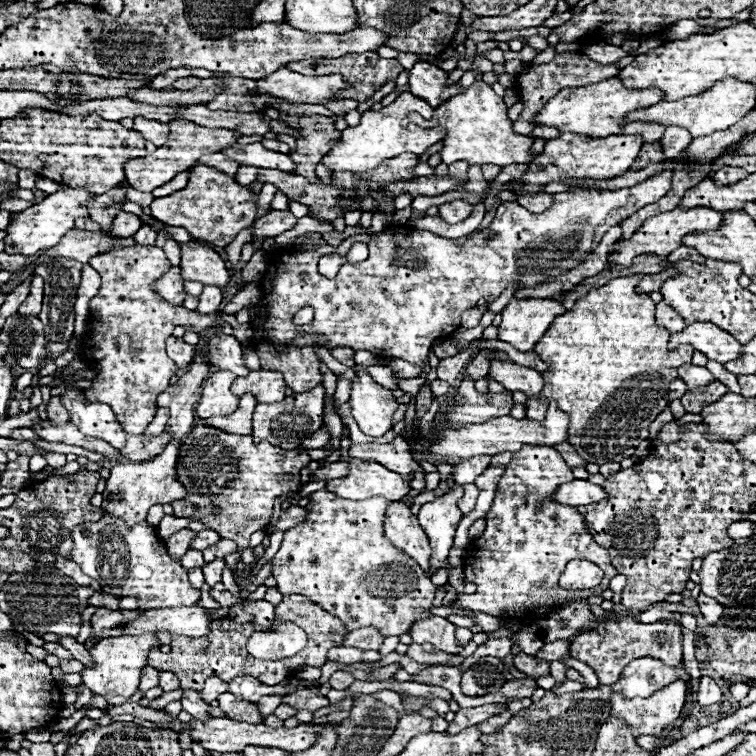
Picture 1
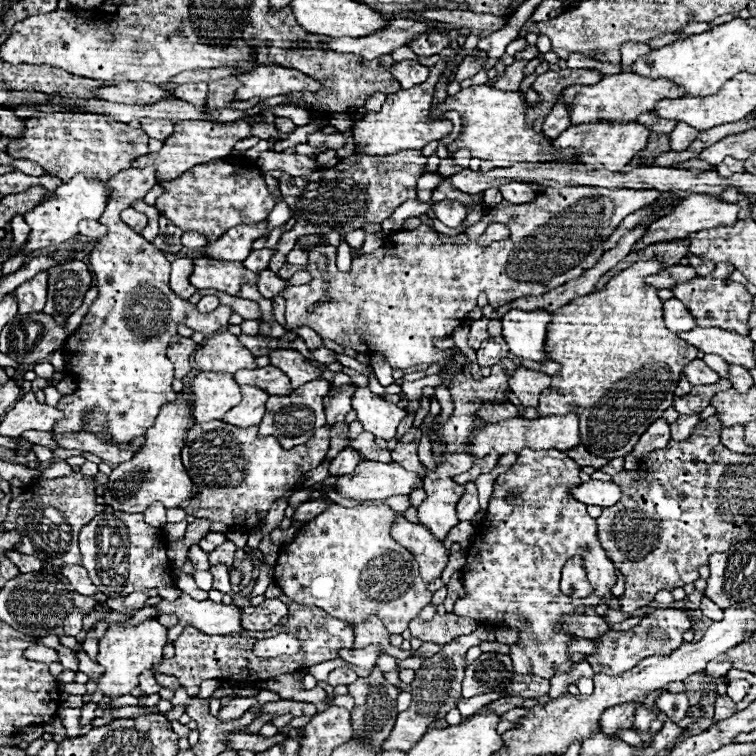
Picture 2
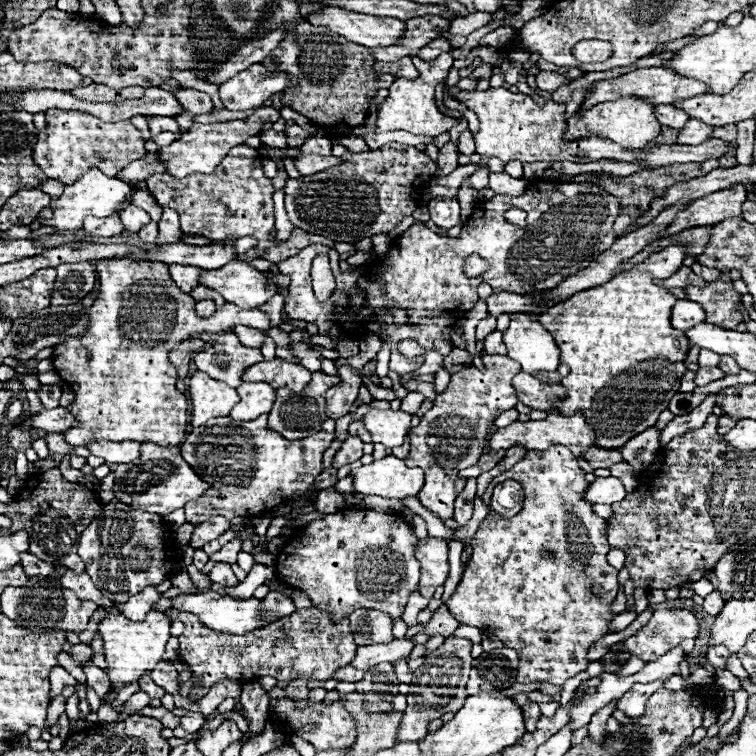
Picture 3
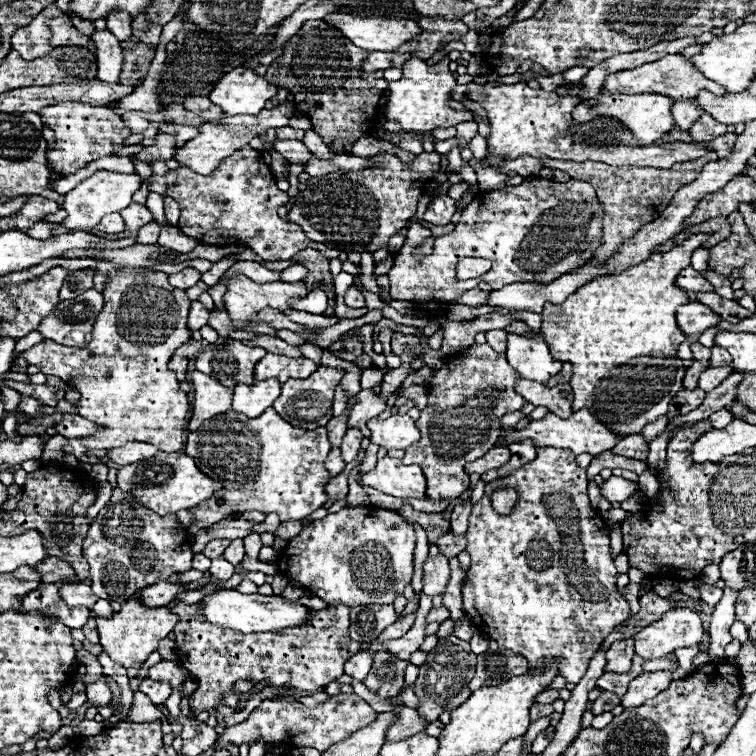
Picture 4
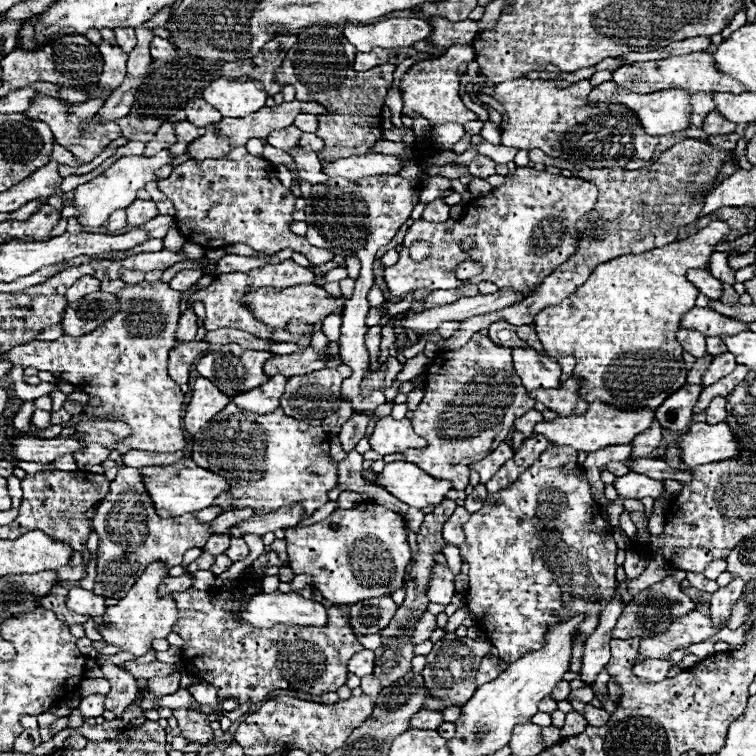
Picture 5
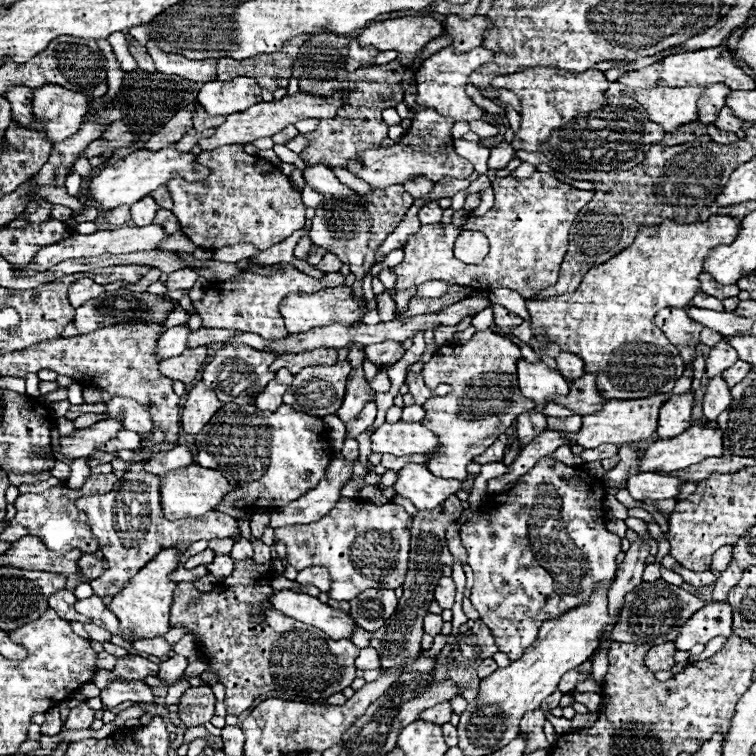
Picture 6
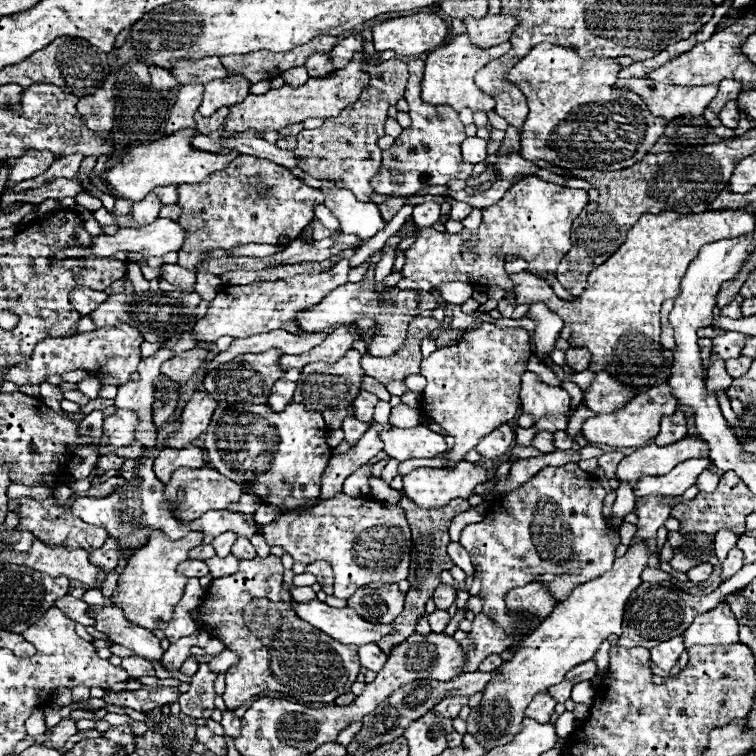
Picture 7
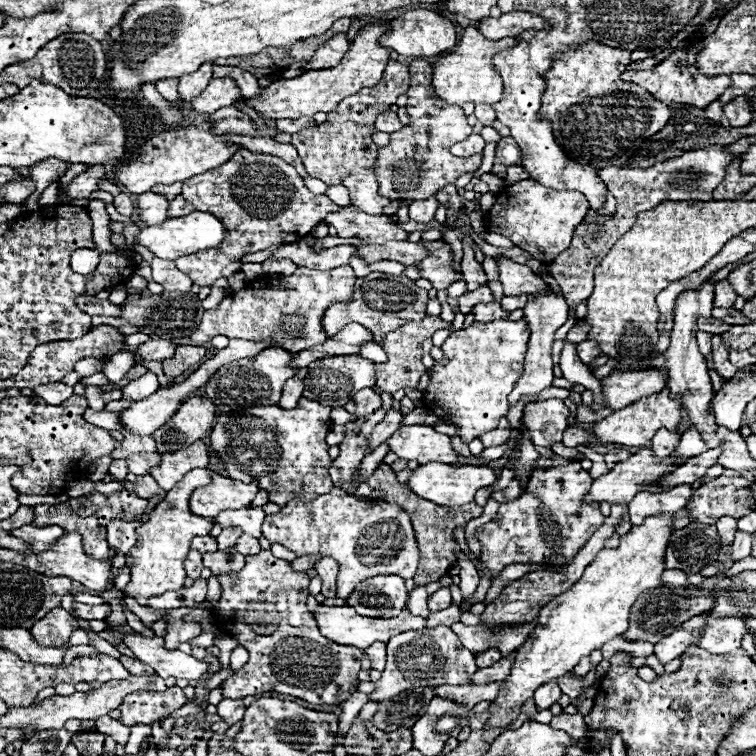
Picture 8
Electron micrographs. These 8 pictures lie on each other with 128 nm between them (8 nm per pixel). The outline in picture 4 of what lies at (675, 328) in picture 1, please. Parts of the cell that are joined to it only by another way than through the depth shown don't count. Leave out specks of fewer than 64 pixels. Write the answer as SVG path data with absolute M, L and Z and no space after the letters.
M688 302L678 308L676 320L684 334L698 334L716 326L720 322L720 316L716 316L708 306L700 302Z

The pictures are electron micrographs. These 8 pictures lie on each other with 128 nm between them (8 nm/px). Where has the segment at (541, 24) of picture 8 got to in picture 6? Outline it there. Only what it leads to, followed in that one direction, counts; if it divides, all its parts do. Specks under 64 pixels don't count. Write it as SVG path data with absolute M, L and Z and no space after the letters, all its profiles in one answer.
M446 16L442 22L444 36L448 34L452 38L452 48L456 52L468 52L472 48L482 46L482 34L488 30L490 22L484 16L472 16L468 20L460 20L458 16Z

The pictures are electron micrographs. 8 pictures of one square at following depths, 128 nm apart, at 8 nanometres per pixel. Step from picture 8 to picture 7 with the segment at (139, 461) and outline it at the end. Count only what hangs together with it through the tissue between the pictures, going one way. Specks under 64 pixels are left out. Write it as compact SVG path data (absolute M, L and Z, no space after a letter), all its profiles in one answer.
M134 442L134 444L128 444L128 446L124 446L124 448L116 448L116 450L114 450L114 454L116 454L116 456L120 456L120 458L134 458L134 460L138 460L138 458L140 458L140 452L142 452L142 448L140 448L140 444L138 444L138 442Z

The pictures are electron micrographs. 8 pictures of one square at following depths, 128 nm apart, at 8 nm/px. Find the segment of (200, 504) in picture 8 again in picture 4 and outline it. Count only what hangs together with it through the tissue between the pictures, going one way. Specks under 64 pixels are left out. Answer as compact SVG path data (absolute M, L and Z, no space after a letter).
M158 452L154 458L140 460L140 464L128 464L118 470L118 488L130 492L138 498L138 502L160 516L176 514L178 510L188 510L212 496L216 490L222 488L222 482L210 480L206 474L198 470L190 456L180 452Z

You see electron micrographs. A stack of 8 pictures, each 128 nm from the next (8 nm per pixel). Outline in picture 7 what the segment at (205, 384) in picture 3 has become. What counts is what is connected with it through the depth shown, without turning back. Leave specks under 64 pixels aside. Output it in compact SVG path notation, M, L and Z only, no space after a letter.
M194 392L192 398L186 402L180 418L180 430L174 432L168 440L166 446L170 448L184 448L186 442L198 438L202 432L206 432L210 418L216 410L218 402L212 398L208 392Z

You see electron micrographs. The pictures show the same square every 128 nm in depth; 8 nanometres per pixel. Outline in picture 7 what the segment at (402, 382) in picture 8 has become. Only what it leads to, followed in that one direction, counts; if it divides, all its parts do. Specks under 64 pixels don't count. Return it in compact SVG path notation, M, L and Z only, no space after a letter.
M416 317L410 322L410 330L404 342L404 348L388 358L374 358L370 354L362 356L362 368L368 376L376 378L378 382L386 384L390 380L404 380L410 374L420 374L420 342L424 336L429 335L433 325L426 325L426 317Z

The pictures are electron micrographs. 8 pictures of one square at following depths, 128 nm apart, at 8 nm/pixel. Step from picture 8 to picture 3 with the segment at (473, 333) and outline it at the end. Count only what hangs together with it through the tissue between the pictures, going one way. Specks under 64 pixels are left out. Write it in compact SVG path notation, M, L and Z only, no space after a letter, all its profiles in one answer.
M484 352L482 360L486 366L484 372L470 366L452 374L446 392L436 396L432 410L428 410L420 424L408 434L412 448L404 462L412 468L424 470L426 484L418 498L422 506L440 520L454 516L454 500L464 490L466 480L460 480L456 474L478 462L478 458L486 452L488 436L494 432L494 428L490 428L494 420L504 410L510 410L518 404L516 392L512 392L512 384L508 380L512 380L522 370L520 364L508 356L486 356Z

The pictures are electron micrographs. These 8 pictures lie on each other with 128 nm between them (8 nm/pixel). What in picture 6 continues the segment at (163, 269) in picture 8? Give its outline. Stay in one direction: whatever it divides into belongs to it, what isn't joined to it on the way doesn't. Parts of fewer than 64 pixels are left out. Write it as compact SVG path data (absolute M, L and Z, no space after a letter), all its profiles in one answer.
M182 268L182 270L176 270L176 272L168 274L166 288L168 288L168 290L180 290L180 288L190 290L190 288L194 286L196 278L198 278L196 270L192 270L192 268Z

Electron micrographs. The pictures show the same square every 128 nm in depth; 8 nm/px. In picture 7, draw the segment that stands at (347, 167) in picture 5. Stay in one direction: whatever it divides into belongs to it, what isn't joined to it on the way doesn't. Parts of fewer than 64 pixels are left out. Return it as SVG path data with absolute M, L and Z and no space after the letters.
M424 60L408 62L410 78L406 84L406 102L410 104L412 124L402 130L392 148L382 150L382 164L372 178L372 188L384 196L412 196L422 188L434 184L448 184L454 178L468 180L472 176L472 164L460 156L460 145L466 139L465 126L458 112L448 106L430 106L420 98L420 82L424 74Z

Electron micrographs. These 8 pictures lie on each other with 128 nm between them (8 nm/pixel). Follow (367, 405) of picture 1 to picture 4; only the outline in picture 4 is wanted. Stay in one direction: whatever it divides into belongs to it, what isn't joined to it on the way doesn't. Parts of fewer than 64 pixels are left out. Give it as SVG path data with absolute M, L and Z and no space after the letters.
M394 414L386 420L380 420L380 418L370 418L366 422L366 426L370 428L372 436L370 436L370 442L372 444L378 444L378 446L384 446L388 450L396 448L408 448L410 444L414 444L418 438L420 438L420 432L414 424L414 420L404 414Z

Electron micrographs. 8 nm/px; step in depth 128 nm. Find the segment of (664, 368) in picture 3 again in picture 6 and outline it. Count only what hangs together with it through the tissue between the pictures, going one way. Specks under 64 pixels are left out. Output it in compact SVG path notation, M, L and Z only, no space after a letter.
M710 216L700 224L662 222L660 226L644 226L638 230L630 248L616 254L612 260L590 268L582 284L572 294L562 294L548 300L526 300L534 336L546 336L548 342L560 346L562 352L578 354L584 360L584 372L596 374L596 388L602 398L650 398L656 394L672 392L674 384L684 372L680 352L668 342L664 332L652 324L652 318L662 308L688 308L692 298L700 292L698 274L704 272L704 262L720 244L732 244L738 236L740 222L730 216Z

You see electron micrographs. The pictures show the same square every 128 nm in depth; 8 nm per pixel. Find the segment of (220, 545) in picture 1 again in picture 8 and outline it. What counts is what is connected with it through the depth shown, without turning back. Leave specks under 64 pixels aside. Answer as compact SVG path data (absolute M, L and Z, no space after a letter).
M242 534L242 536L238 538L238 542L236 542L236 550L238 550L240 554L244 554L244 556L252 556L252 554L260 552L260 544L258 544L256 538Z

